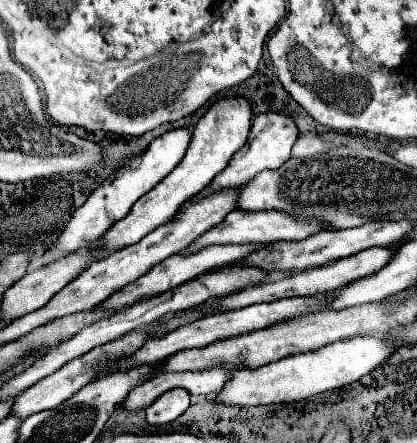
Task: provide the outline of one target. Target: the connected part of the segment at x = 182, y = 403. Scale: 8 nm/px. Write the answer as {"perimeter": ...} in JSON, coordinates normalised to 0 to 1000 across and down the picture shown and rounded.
{"perimeter":[[[412,878],[384,892],[360,919],[350,919],[350,950],[360,959],[398,959],[427,946],[456,914],[456,892],[441,878]]]}

